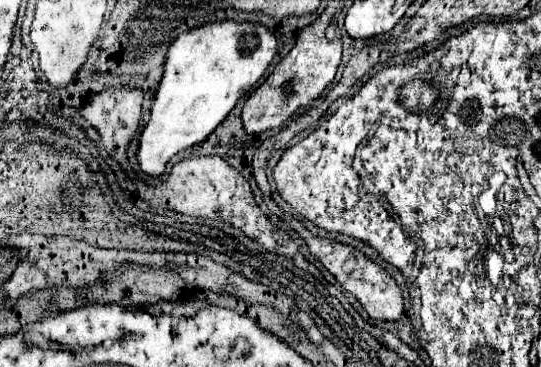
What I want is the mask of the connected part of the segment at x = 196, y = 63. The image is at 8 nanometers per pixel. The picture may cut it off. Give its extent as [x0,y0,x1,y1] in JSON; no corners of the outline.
[137,22,275,176]

